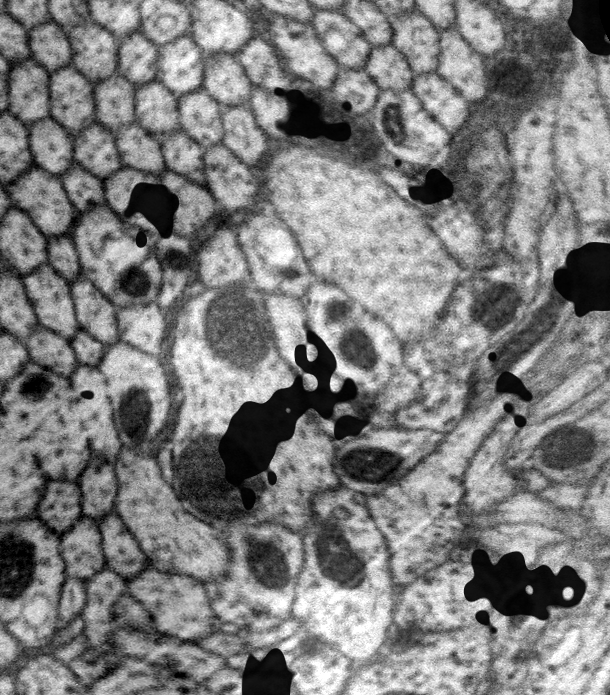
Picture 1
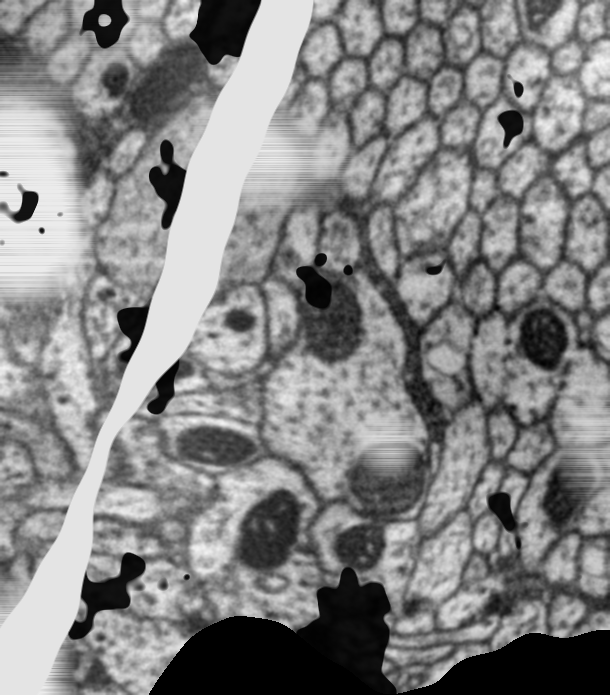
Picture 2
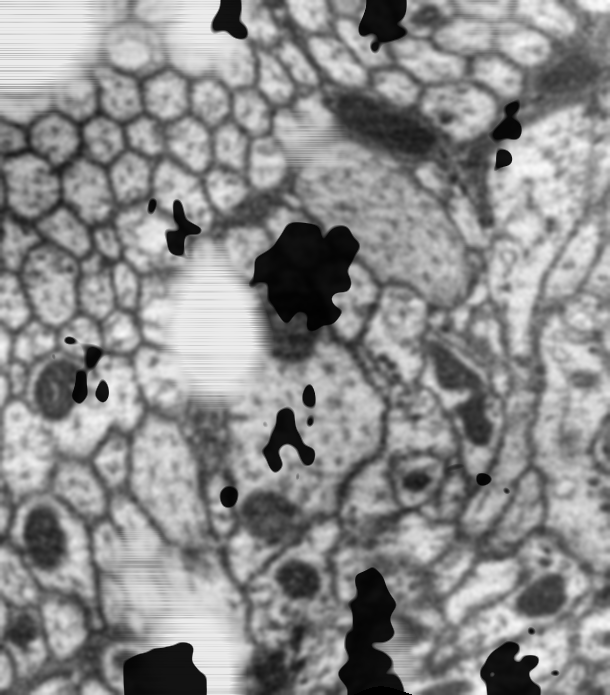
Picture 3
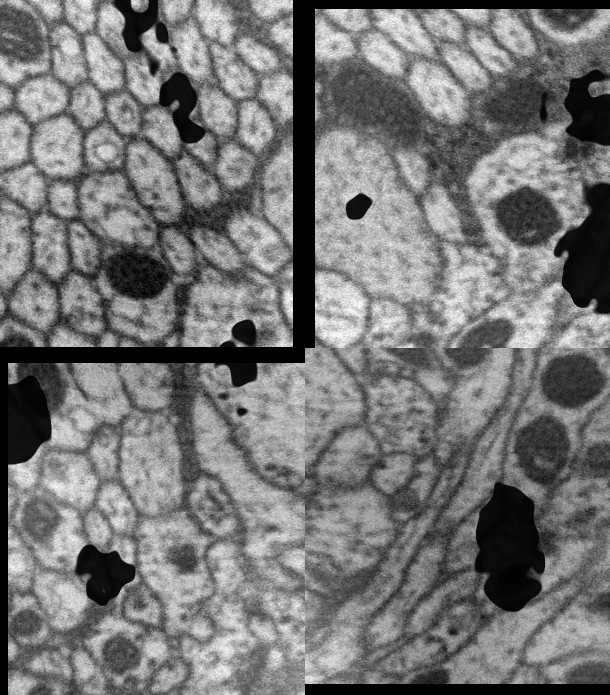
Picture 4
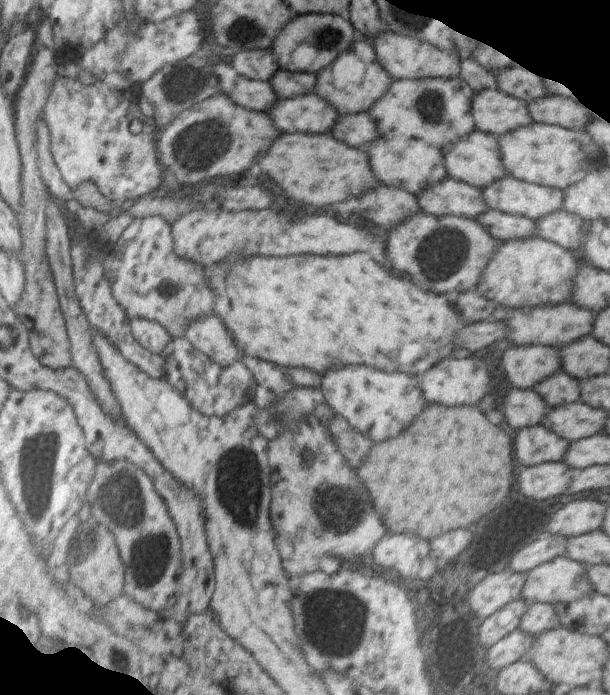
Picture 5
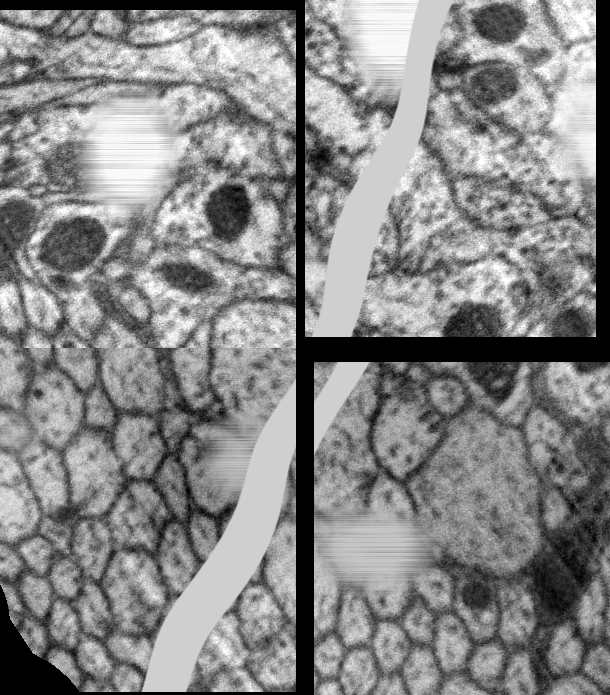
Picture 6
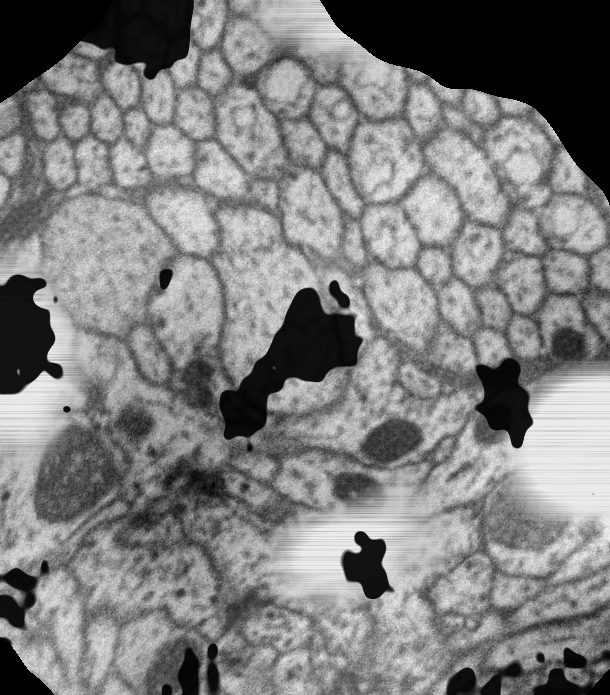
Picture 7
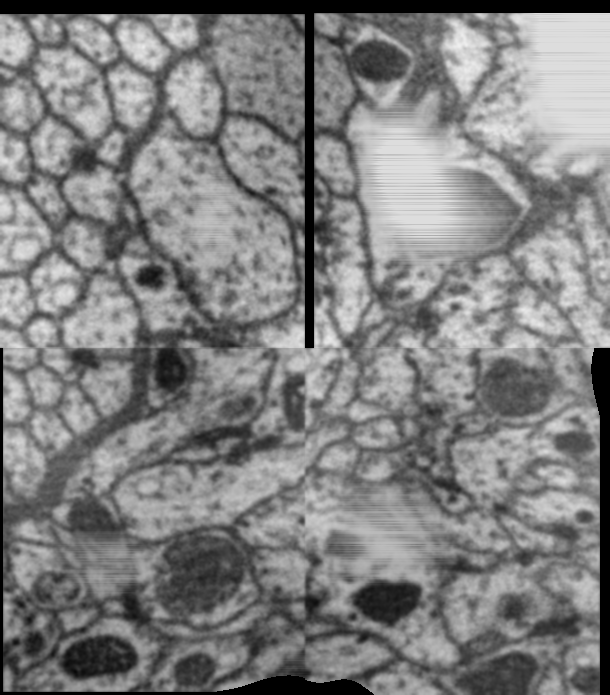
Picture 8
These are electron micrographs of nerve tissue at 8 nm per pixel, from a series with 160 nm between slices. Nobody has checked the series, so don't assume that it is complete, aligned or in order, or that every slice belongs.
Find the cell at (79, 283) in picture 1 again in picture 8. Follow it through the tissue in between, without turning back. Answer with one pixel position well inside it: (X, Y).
(55, 149)

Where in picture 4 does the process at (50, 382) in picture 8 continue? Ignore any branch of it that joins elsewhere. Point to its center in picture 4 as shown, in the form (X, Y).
(99, 534)

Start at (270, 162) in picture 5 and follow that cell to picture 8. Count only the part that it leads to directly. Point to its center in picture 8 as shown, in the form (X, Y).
(101, 331)

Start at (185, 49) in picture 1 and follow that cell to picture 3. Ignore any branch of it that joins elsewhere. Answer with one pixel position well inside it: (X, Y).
(235, 65)

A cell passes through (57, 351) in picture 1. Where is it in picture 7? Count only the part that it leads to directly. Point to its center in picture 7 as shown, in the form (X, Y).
(392, 141)

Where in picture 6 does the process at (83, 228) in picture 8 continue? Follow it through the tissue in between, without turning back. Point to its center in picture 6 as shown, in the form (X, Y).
(173, 425)

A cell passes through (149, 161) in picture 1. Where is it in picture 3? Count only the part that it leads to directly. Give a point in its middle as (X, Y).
(186, 139)

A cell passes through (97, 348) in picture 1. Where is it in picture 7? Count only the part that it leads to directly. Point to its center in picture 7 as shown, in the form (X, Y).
(336, 171)

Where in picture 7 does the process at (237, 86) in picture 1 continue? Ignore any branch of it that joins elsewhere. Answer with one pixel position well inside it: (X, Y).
(75, 116)

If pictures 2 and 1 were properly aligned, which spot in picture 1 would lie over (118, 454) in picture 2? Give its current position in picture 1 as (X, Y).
(438, 477)

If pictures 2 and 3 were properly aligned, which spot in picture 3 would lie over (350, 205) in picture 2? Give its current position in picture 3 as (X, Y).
(245, 242)

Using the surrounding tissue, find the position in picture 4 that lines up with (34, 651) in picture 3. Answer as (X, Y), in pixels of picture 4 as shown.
(36, 651)

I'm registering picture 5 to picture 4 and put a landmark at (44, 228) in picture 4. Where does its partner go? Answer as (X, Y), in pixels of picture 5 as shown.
(518, 191)

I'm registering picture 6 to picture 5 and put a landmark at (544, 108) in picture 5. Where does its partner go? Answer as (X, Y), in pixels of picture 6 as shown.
(82, 574)

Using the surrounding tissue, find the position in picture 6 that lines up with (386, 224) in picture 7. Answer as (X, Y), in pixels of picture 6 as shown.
(148, 469)

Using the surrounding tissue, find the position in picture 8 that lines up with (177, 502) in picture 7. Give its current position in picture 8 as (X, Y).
(420, 310)

